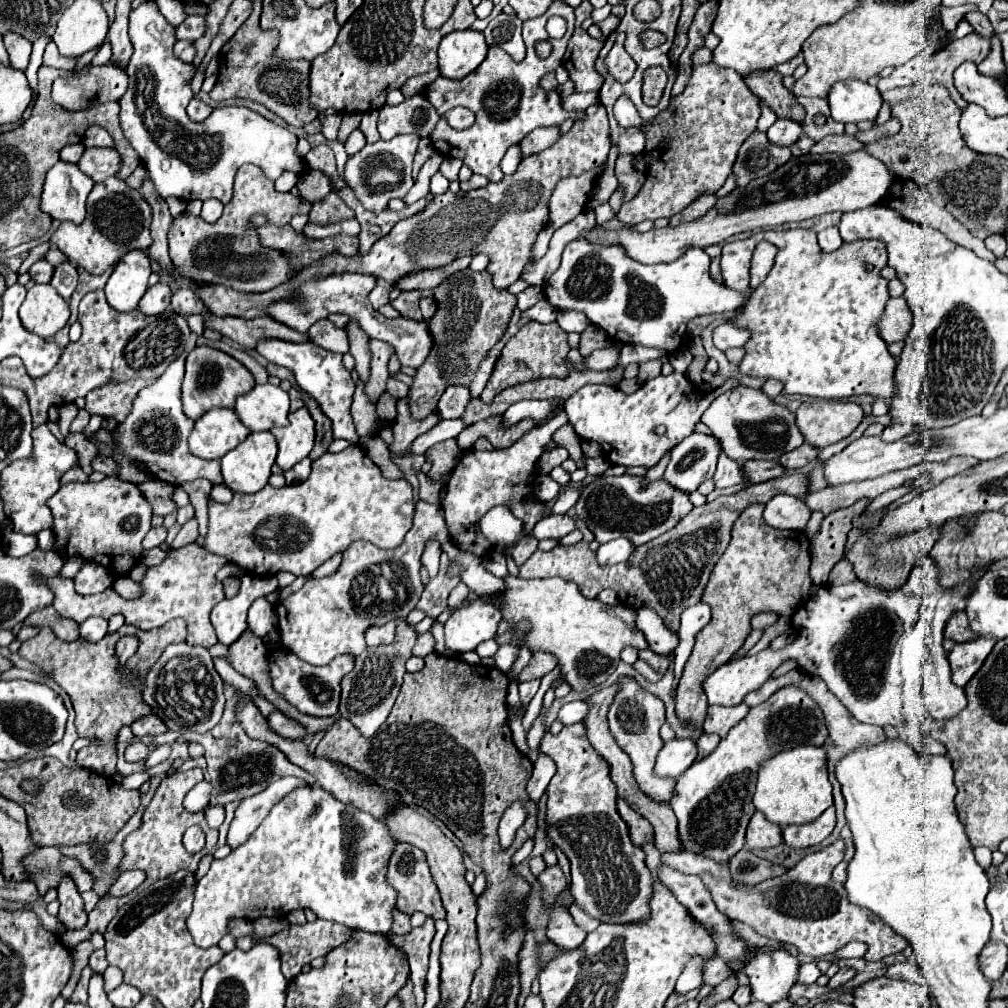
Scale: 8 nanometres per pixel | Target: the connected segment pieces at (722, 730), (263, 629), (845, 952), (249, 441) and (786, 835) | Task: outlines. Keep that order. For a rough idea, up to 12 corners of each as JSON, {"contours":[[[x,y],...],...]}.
{"contours":[[[746,704],[710,706],[706,734],[724,738],[746,716]],[[256,598],[248,612],[248,628],[266,638],[278,624],[274,604]],[[850,942],[836,950],[838,958],[862,958],[868,950],[864,942]],[[252,432],[222,458],[224,484],[254,494],[276,460],[270,432]],[[834,808],[810,824],[786,826],[790,848],[810,848],[828,838],[836,824]]]}

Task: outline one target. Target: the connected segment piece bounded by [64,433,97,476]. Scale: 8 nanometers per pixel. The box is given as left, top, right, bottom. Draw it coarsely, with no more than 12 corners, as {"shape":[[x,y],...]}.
{"shape":[[70,433],[64,443],[78,454],[91,475],[97,448],[82,434]]}

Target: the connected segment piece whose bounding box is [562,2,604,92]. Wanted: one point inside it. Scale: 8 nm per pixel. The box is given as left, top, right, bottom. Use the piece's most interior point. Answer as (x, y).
(582, 51)

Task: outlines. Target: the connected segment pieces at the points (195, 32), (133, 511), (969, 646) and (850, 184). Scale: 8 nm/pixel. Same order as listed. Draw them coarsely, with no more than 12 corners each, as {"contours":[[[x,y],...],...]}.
{"contours":[[[188,16],[176,28],[176,40],[198,40],[204,16]],[[118,476],[48,500],[54,550],[116,576],[140,560],[152,508]],[[978,636],[948,654],[952,682],[966,686],[996,640]],[[864,150],[804,154],[650,232],[592,232],[642,264],[762,226],[878,204],[894,172]]]}

